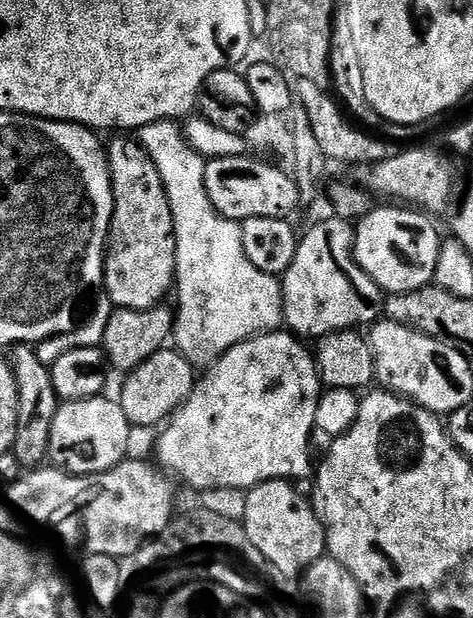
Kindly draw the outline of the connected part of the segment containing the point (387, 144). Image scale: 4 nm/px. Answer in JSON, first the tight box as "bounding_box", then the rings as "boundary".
{"bounding_box":[293,80,401,166],"boundary":[[[299,80],[294,85],[293,92],[297,97],[298,103],[299,100],[303,103],[303,112],[309,120],[313,128],[314,137],[317,138],[318,145],[321,146],[321,150],[328,161],[335,163],[336,160],[339,164],[358,166],[361,164],[380,164],[389,158],[397,158],[399,156],[401,148],[396,141],[380,138],[378,135],[375,137],[375,134],[352,123],[345,115],[344,109],[337,103],[336,97],[328,89],[316,86],[308,80]]]}

